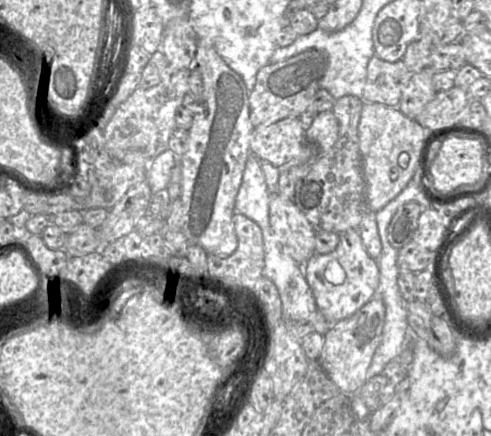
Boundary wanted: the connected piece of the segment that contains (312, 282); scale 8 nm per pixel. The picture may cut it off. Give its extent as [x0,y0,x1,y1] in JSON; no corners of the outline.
[301,229,379,323]

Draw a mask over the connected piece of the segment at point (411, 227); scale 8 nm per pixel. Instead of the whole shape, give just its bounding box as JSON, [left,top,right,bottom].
[387,202,423,250]

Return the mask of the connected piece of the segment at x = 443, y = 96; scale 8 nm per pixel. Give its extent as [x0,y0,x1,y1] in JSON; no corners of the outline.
[416,86,468,135]

